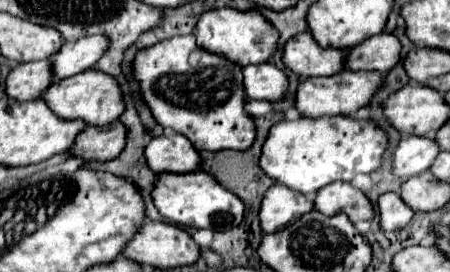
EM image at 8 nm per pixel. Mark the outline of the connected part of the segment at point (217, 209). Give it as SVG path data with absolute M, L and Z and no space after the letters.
M192 171L192 173L164 173L158 177L154 191L152 191L154 205L158 211L184 227L194 229L214 229L214 231L226 231L236 225L240 225L244 217L244 203L238 195L230 193L226 187L222 187L210 173L206 171Z

